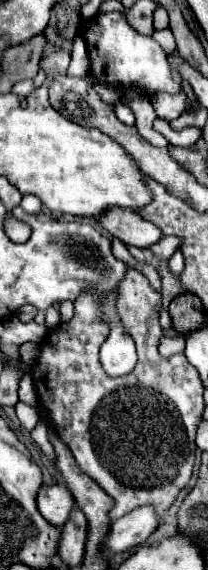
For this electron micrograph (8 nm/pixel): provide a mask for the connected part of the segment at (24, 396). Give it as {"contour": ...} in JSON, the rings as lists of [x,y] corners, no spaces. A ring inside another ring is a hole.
{"contour":[[[23,376],[19,382],[19,402],[25,402],[29,406],[37,406],[37,394],[35,394],[35,386],[31,376]]]}

